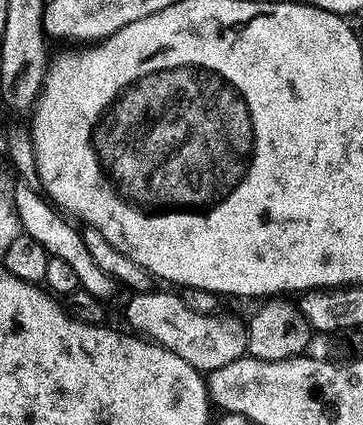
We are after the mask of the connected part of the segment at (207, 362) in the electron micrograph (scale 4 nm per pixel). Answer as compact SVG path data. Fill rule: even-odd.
M153 291L135 294L131 299L128 317L136 324L136 331L178 355L180 359L186 359L186 363L201 373L212 372L247 354L247 324L236 315L192 312L176 293L172 295Z

